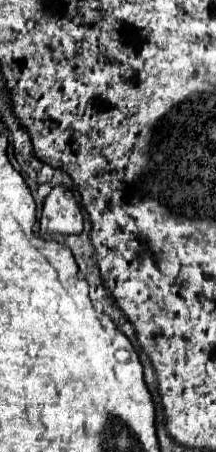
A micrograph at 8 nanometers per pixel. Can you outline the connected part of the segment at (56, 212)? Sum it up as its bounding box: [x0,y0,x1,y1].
[41,186,83,234]

